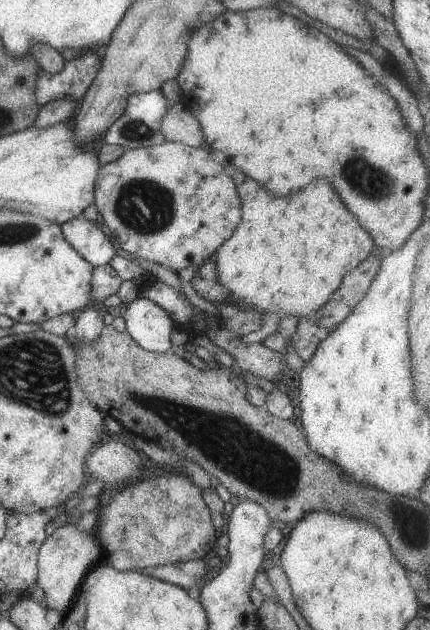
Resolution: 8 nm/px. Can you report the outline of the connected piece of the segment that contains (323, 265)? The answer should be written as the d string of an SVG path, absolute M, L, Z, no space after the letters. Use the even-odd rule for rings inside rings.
M248 178L246 182L238 185L237 191L241 198L240 222L236 230L232 233L232 236L218 247L214 258L218 282L229 291L229 302L242 309L252 308L264 314L267 312L272 312L272 314L277 313L280 317L294 316L299 320L311 317L319 308L322 308L322 306L329 301L331 294L342 284L343 276L346 276L346 273L354 270L359 264L362 264L362 261L368 258L368 255L371 254L371 251L375 247L372 235L358 222L354 214L342 204L340 196L336 196L336 192L334 192L326 182L322 182L322 178L310 182L306 188L302 188L302 192L294 194L292 198L290 198L290 196L286 196L286 198L270 196L258 182L254 182L254 180L250 180L250 178Z

